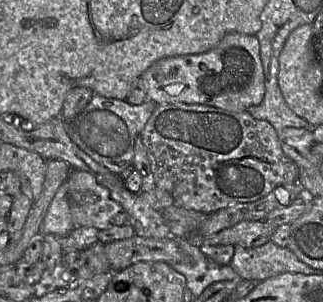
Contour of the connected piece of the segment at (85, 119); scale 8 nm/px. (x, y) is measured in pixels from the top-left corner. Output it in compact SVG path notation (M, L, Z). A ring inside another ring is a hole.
M93 93L87 106L72 120L64 121L70 139L99 164L119 175L133 164L135 140L156 108L152 100L132 105L126 100Z

